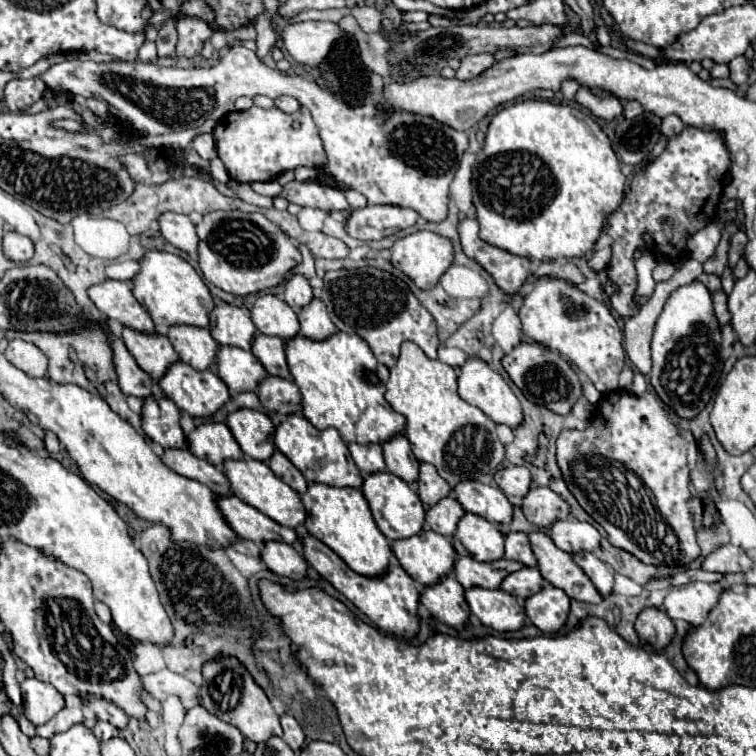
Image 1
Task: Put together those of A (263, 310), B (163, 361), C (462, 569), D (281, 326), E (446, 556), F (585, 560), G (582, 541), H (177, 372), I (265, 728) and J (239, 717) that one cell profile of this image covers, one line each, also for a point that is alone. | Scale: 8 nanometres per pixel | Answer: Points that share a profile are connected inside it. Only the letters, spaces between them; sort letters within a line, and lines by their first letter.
A D
B
C
E
F
G
H
I J

